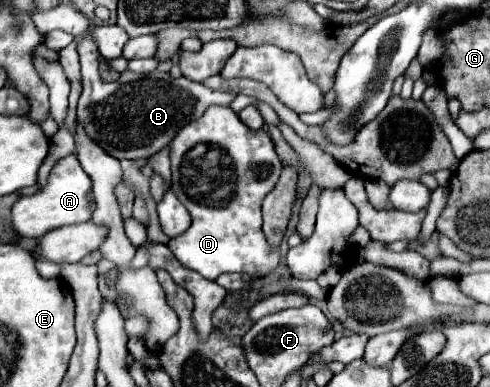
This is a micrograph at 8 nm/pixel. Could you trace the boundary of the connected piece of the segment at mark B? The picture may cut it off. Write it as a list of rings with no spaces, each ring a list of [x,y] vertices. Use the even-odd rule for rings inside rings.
[[[83,38],[83,40],[81,40],[81,42],[79,42],[79,46],[77,46],[77,52],[79,52],[79,64],[81,64],[81,76],[83,76],[83,94],[81,94],[81,98],[79,98],[79,106],[77,106],[77,120],[79,120],[79,122],[81,122],[81,124],[83,124],[83,128],[85,128],[85,132],[87,132],[87,136],[89,136],[89,138],[93,138],[93,140],[95,140],[95,142],[97,142],[97,144],[99,144],[99,146],[101,146],[101,148],[103,148],[103,150],[105,150],[105,152],[107,152],[107,154],[111,154],[111,156],[113,156],[113,158],[117,158],[117,160],[121,160],[121,158],[131,158],[131,160],[135,160],[135,158],[149,158],[149,156],[153,156],[153,154],[157,154],[157,152],[159,152],[159,150],[161,150],[161,148],[165,148],[165,146],[167,146],[167,144],[169,144],[169,142],[171,142],[171,140],[173,140],[173,136],[175,136],[175,134],[177,134],[177,130],[181,130],[181,126],[185,126],[185,124],[189,124],[189,122],[191,122],[191,120],[193,120],[193,118],[199,118],[199,116],[201,116],[201,114],[203,114],[203,112],[205,112],[205,108],[207,108],[207,106],[211,106],[211,104],[225,104],[225,106],[229,106],[229,104],[231,104],[231,102],[233,102],[233,100],[235,100],[235,96],[237,96],[237,94],[233,94],[233,92],[219,92],[219,90],[211,90],[211,88],[207,88],[207,86],[205,86],[205,84],[197,84],[197,82],[189,82],[189,80],[187,80],[187,78],[171,78],[171,76],[169,76],[169,74],[167,74],[167,72],[159,72],[159,70],[153,70],[153,72],[149,72],[149,74],[147,74],[147,76],[145,76],[145,74],[137,74],[137,72],[125,72],[125,74],[121,74],[121,78],[119,78],[119,80],[117,80],[117,82],[103,82],[103,80],[101,80],[101,78],[99,78],[99,70],[97,70],[97,66],[99,66],[99,62],[97,62],[97,58],[99,58],[99,56],[97,56],[97,46],[93,46],[93,40],[91,40],[91,38]],[[131,128],[133,128],[133,130],[135,130],[135,140],[133,140],[133,142],[135,142],[135,144],[133,144],[133,146],[131,146],[131,138],[129,138],[129,136],[127,136],[127,140],[123,140],[123,142],[117,142],[117,144],[115,144],[115,142],[111,142],[111,140],[109,140],[109,138],[111,138],[111,136],[115,136],[115,138],[117,138],[117,136],[119,136],[119,134],[123,134],[123,132],[129,132],[129,130],[131,130]]]

